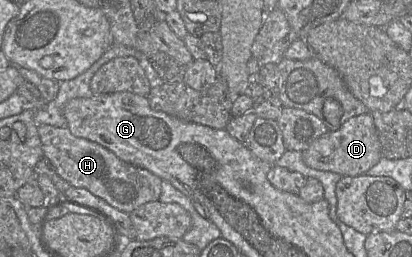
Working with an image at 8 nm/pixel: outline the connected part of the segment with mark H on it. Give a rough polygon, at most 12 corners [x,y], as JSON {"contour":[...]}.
{"contour":[[37,128],[72,187],[128,214],[159,200],[162,179],[68,128]]}

